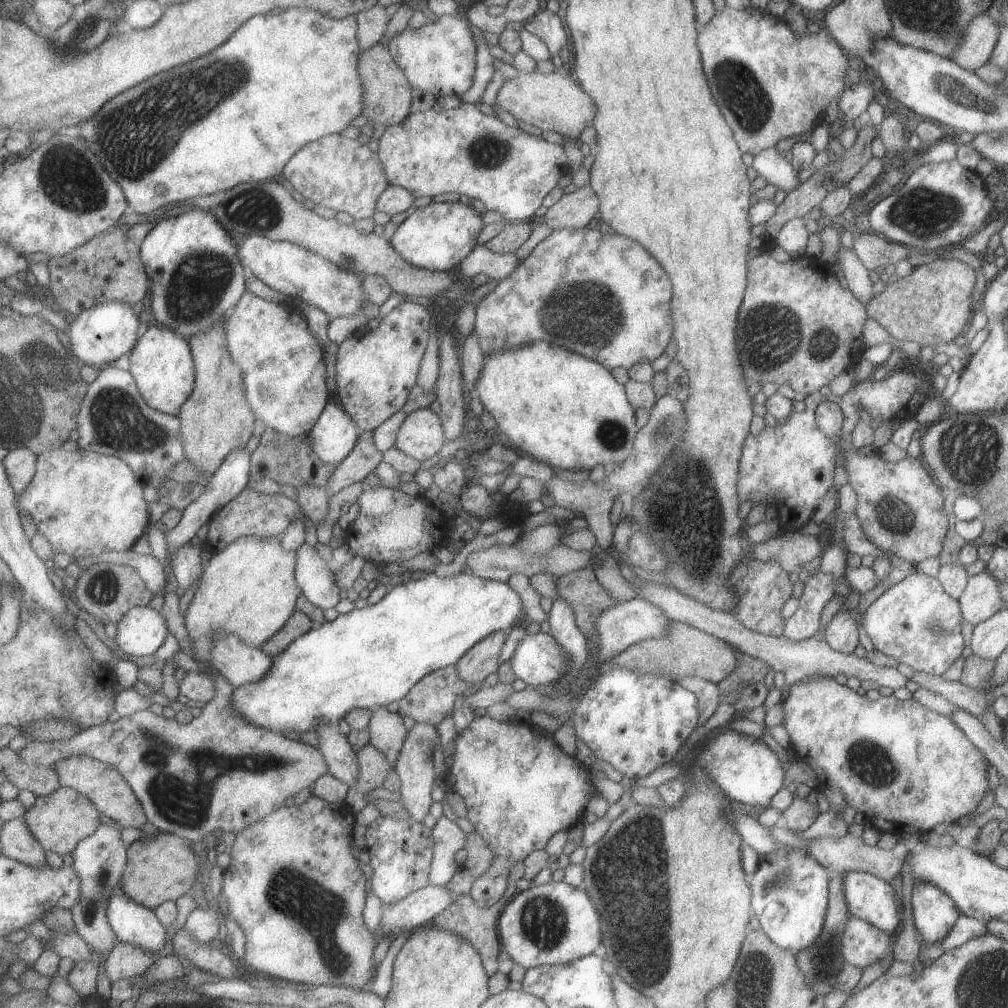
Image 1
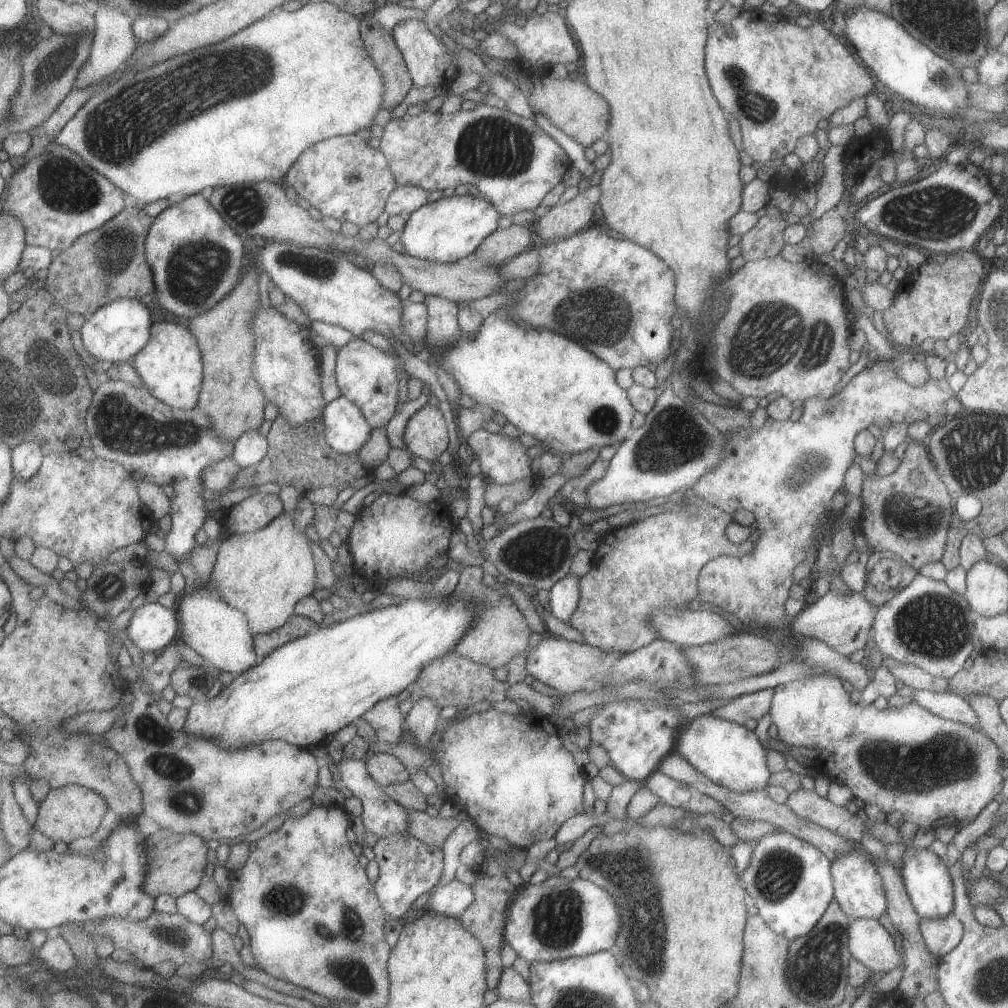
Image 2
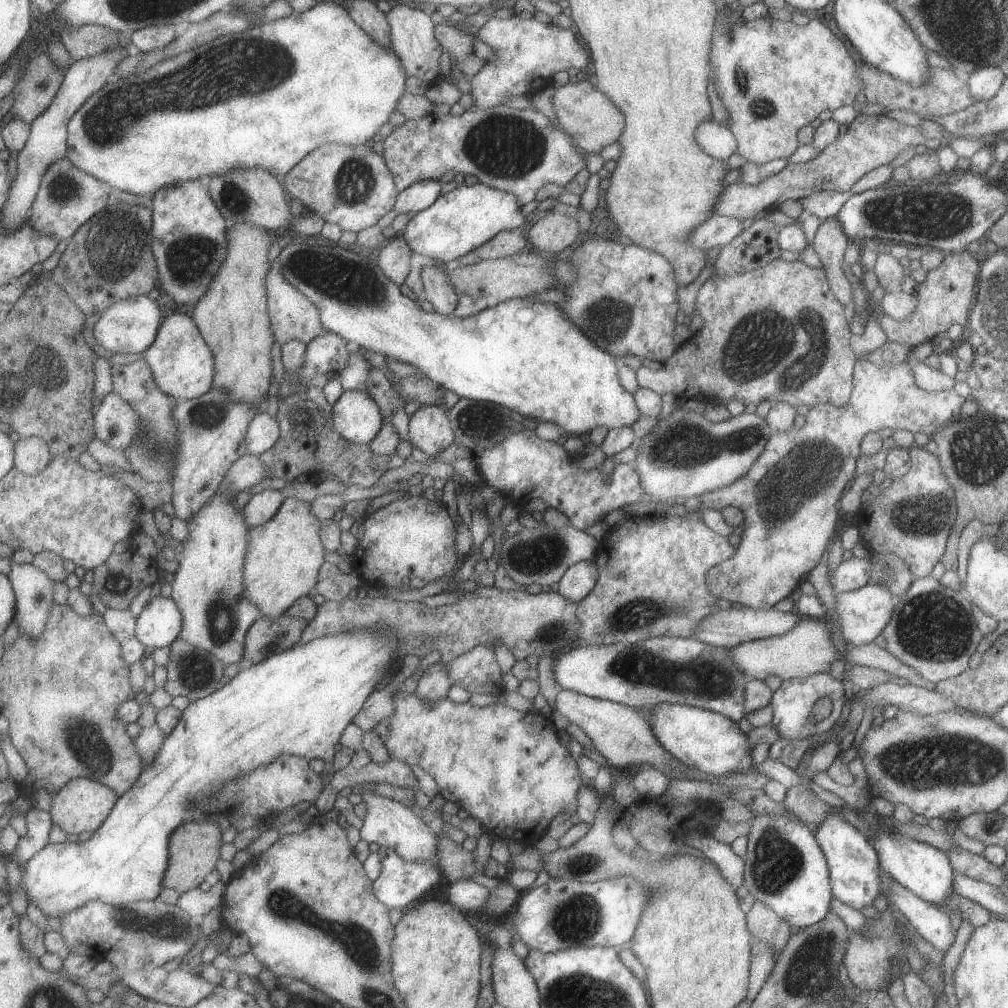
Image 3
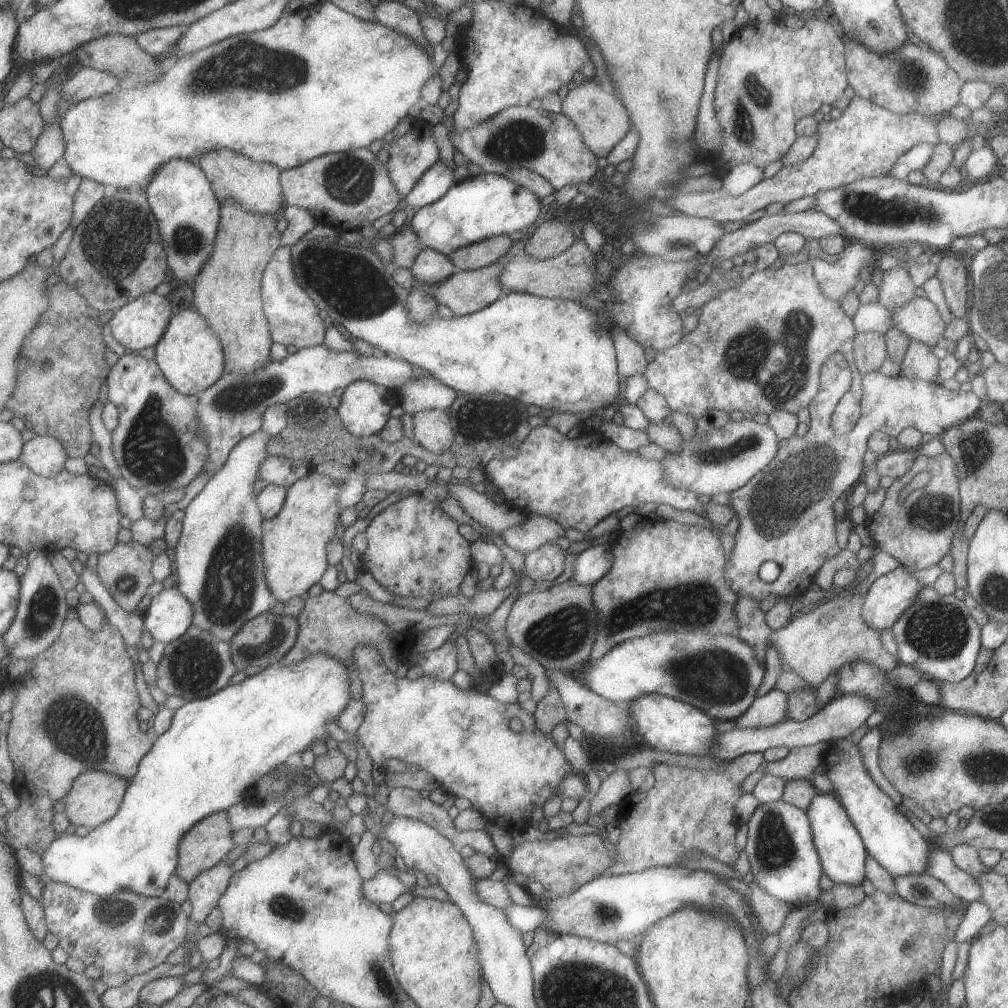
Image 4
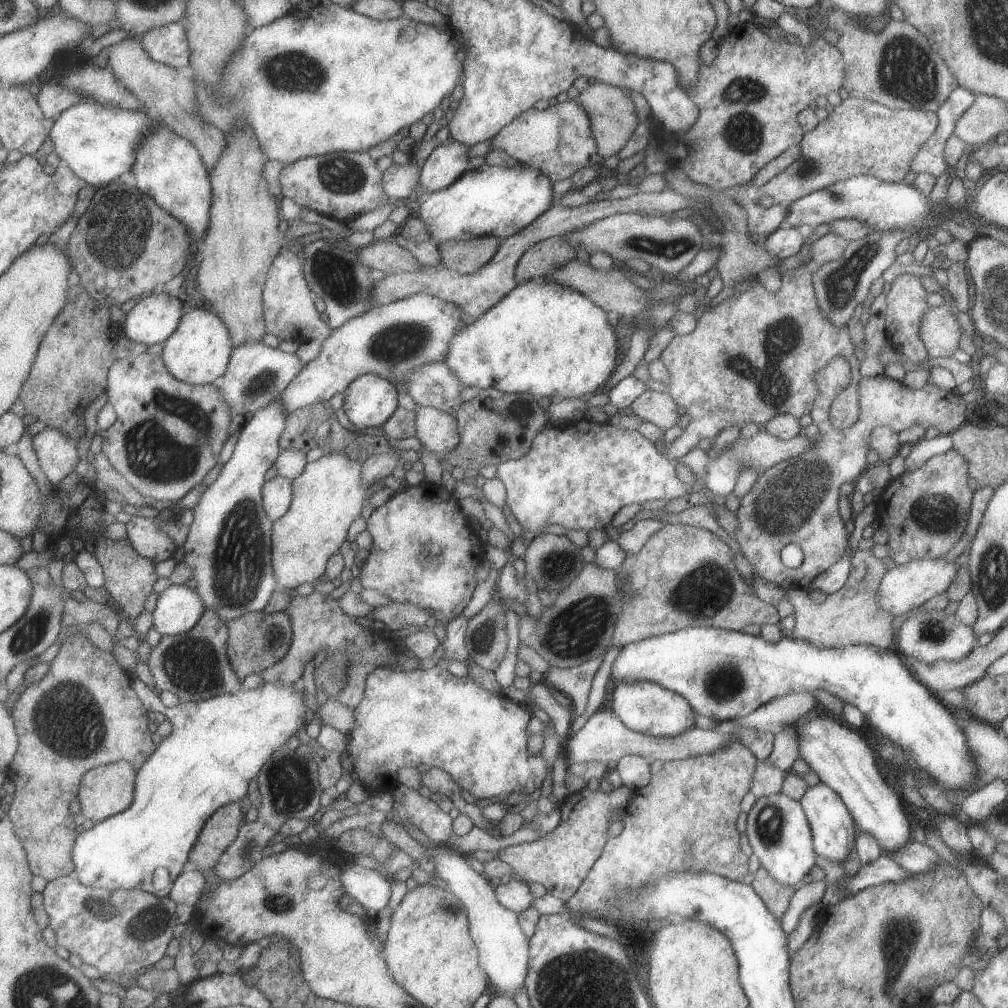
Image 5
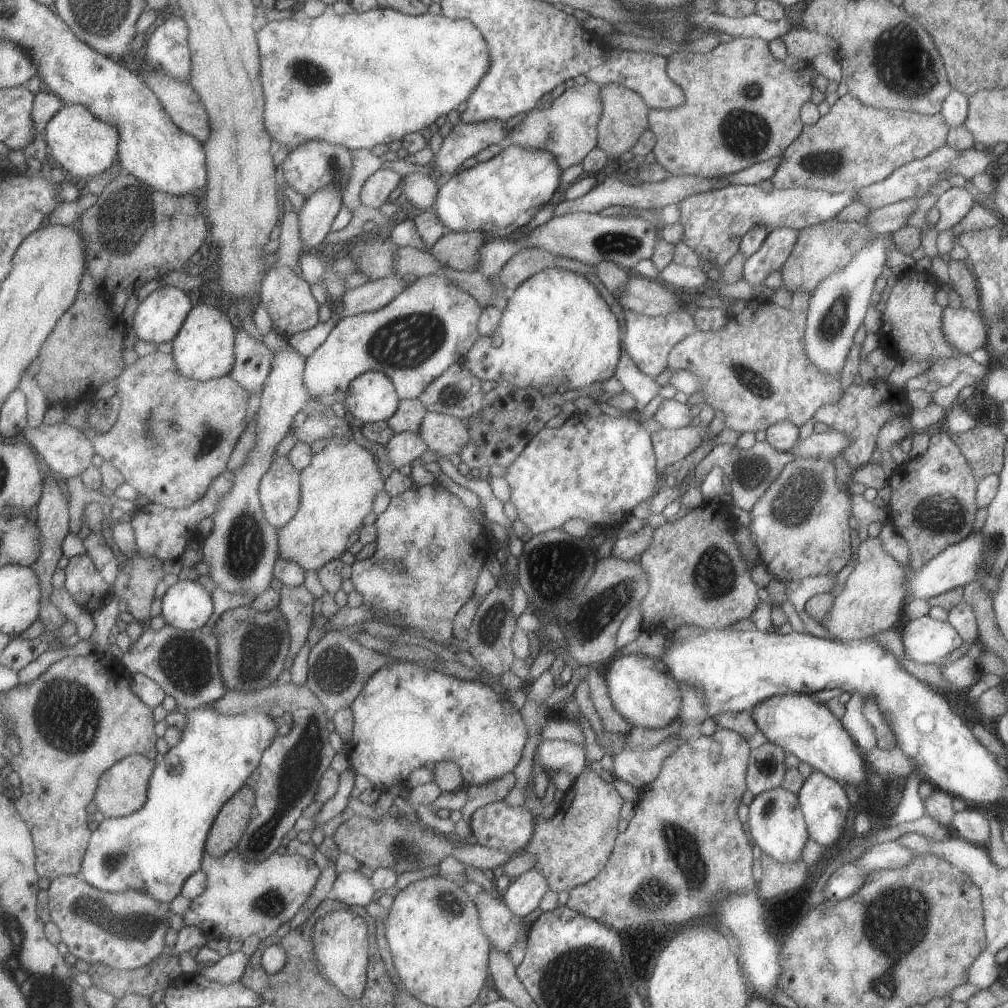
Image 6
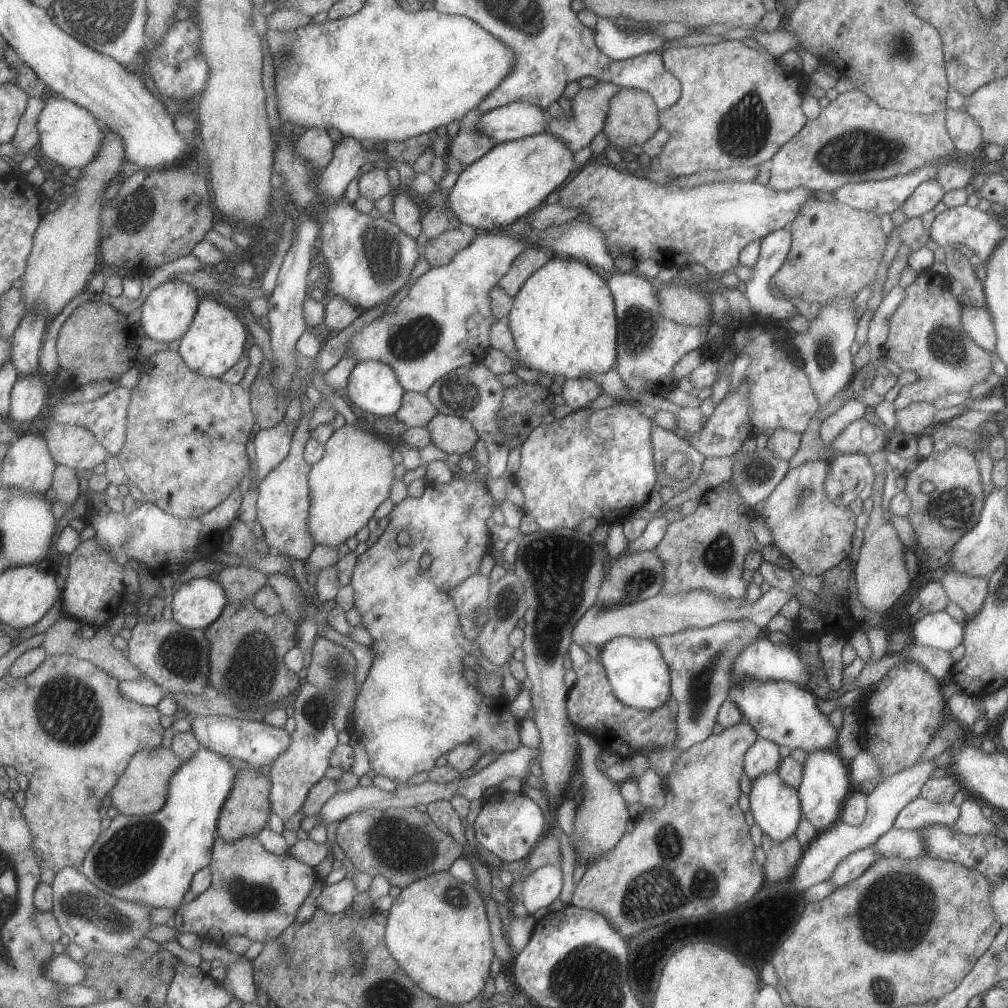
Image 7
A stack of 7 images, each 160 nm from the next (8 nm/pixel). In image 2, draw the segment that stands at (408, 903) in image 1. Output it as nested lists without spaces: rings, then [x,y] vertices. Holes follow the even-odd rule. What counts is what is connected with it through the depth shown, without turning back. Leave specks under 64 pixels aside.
[[[457,880],[437,884],[427,896],[425,909],[443,916],[457,919],[463,910],[473,902],[471,887]]]

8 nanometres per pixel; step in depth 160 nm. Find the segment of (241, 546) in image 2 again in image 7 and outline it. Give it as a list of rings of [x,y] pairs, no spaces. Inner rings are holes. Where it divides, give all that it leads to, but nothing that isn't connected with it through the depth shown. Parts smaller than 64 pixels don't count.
[[[348,423],[331,433],[321,460],[310,465],[308,474],[310,507],[306,525],[314,546],[336,548],[369,522],[375,508],[390,495],[394,479],[391,451],[381,436]]]

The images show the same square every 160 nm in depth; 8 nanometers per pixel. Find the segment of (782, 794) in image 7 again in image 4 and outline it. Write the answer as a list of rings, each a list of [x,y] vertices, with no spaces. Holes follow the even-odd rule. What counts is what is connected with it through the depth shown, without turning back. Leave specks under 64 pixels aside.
[[[781,798],[775,802],[759,803],[745,823],[748,829],[744,851],[750,862],[753,881],[762,886],[764,891],[774,896],[775,899],[786,902],[789,906],[817,903],[821,890],[818,880],[823,872],[805,811],[787,804]]]

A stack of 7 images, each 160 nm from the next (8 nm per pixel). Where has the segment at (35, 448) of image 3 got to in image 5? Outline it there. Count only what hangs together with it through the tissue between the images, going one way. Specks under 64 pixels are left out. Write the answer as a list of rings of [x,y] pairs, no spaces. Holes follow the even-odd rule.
[[[46,427],[37,433],[34,447],[45,474],[55,486],[67,479],[80,460],[77,442],[57,428]]]

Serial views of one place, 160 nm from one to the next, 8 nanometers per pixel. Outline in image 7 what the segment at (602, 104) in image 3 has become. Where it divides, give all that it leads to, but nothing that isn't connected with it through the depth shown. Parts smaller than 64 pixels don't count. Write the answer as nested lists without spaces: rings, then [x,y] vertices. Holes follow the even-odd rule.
[[[622,87],[609,99],[608,111],[602,128],[609,142],[609,147],[627,150],[632,144],[633,146],[635,144],[642,145],[657,132],[659,127],[658,108],[647,92]]]

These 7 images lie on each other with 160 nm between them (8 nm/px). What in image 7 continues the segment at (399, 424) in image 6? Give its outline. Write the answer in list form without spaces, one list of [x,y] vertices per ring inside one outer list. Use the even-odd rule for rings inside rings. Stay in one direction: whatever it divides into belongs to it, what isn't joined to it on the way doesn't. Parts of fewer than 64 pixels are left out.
[[[404,391],[400,407],[394,415],[409,428],[426,426],[437,413],[425,393]]]

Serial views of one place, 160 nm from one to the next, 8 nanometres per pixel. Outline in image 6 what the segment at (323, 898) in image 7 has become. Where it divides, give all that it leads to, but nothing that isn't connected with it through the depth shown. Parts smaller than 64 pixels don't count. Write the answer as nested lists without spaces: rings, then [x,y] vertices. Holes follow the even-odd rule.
[[[359,868],[337,875],[332,884],[330,897],[348,907],[353,905],[364,907],[372,901],[374,891],[368,873]]]

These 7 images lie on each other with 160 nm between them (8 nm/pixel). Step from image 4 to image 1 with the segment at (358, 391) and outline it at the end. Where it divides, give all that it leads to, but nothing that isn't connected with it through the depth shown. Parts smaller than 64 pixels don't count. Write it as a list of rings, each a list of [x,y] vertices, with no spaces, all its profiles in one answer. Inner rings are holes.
[[[331,399],[308,433],[314,454],[326,463],[339,463],[353,450],[358,428],[341,405]]]

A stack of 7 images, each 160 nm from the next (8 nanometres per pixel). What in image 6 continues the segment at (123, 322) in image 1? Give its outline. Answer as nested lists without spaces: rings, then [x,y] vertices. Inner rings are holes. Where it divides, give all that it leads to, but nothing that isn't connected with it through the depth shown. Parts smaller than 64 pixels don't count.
[[[161,286],[140,302],[133,329],[139,338],[152,343],[174,341],[196,301],[186,290]]]

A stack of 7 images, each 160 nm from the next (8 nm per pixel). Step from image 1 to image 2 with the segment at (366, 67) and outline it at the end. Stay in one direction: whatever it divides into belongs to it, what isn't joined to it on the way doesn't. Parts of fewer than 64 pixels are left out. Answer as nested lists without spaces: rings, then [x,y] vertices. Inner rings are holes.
[[[371,13],[359,18],[360,40],[363,42],[373,68],[381,74],[383,80],[383,102],[381,108],[395,108],[412,87],[403,58],[391,38],[389,30],[377,26]]]

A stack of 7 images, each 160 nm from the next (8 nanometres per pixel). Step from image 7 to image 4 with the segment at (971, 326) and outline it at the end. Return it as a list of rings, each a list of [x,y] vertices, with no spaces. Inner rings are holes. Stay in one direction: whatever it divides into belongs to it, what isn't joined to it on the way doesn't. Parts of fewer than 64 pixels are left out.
[[[926,296],[915,297],[894,310],[890,317],[893,327],[929,348],[943,345],[945,342],[943,331],[946,324],[943,323],[935,305]]]

